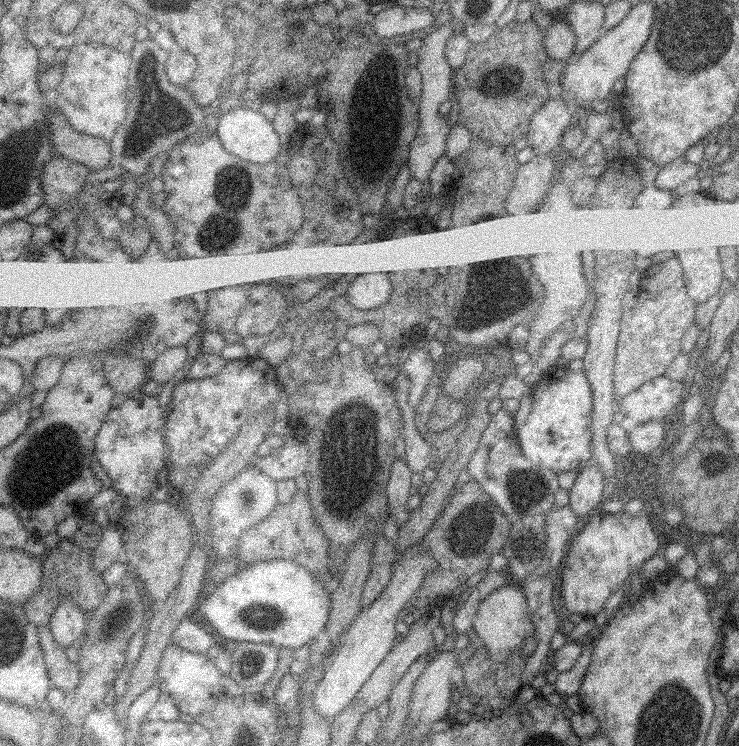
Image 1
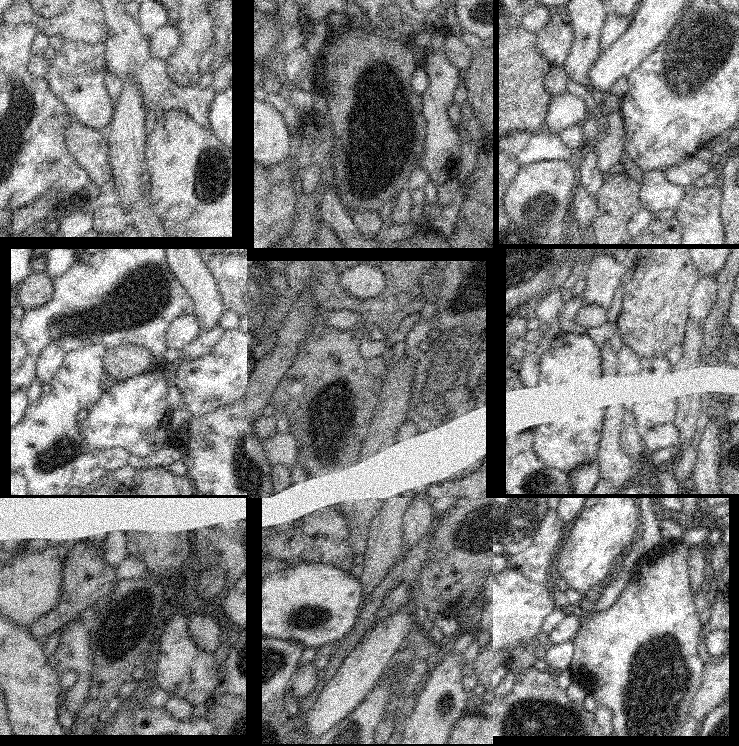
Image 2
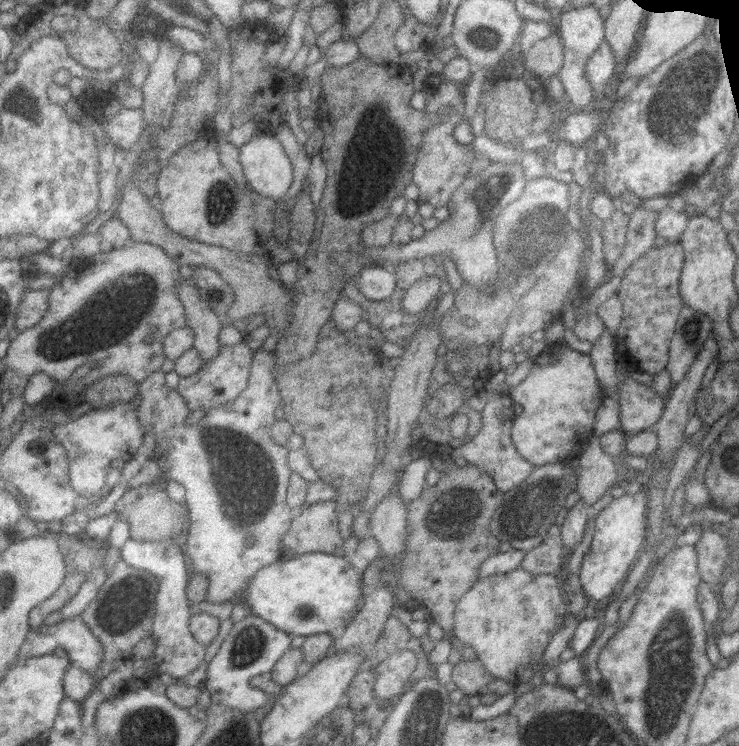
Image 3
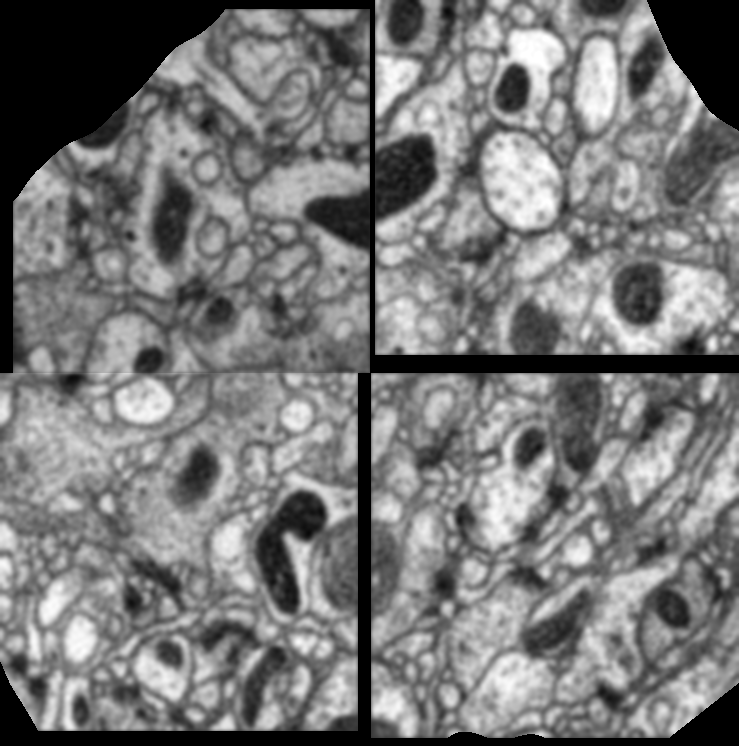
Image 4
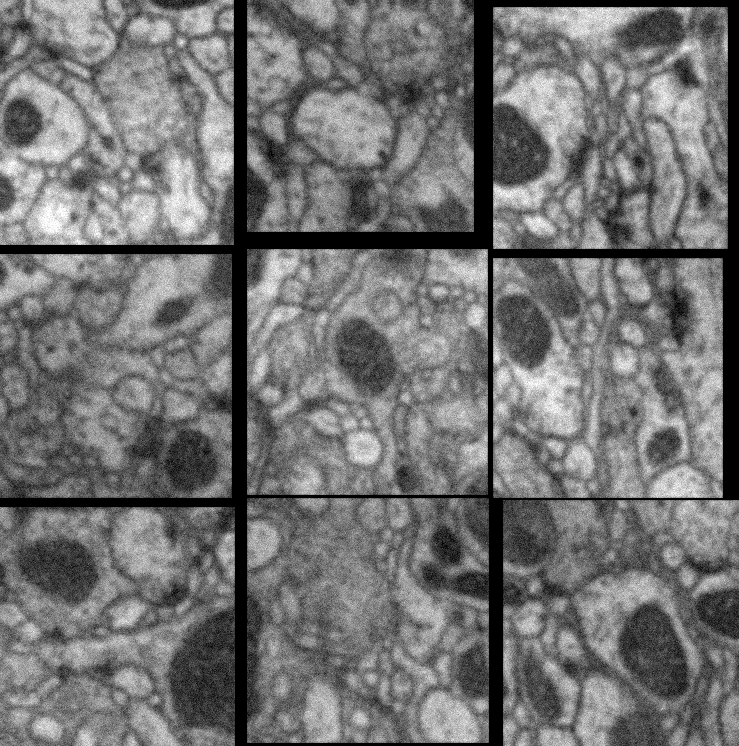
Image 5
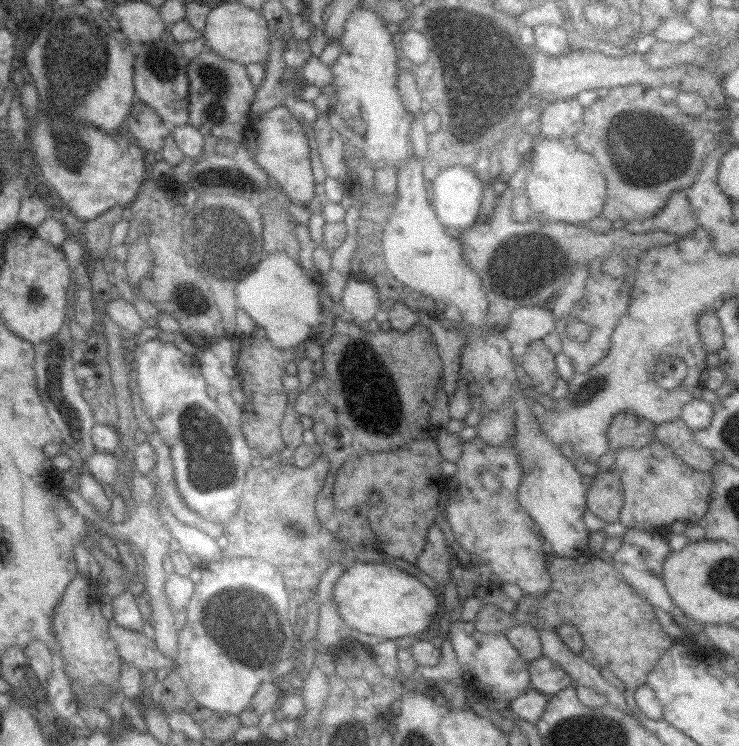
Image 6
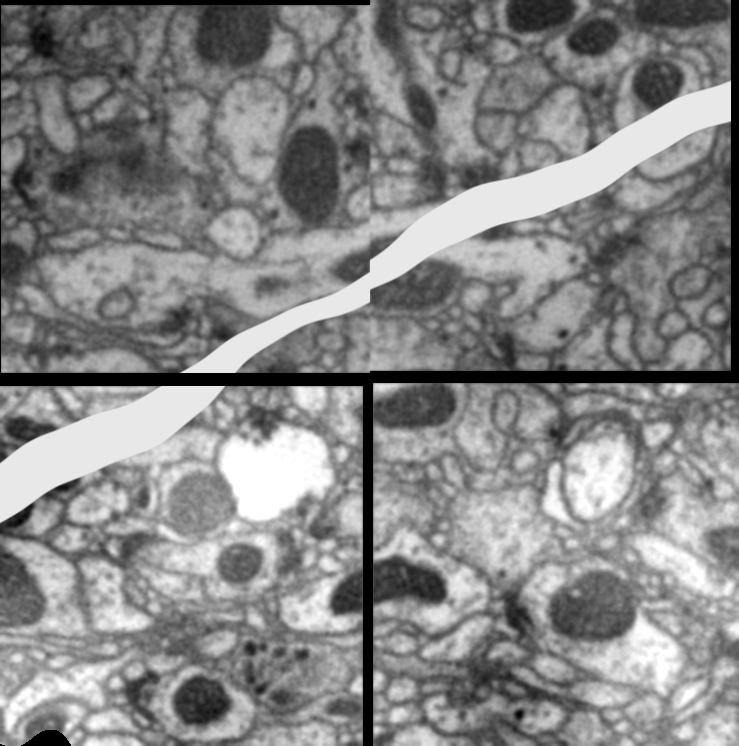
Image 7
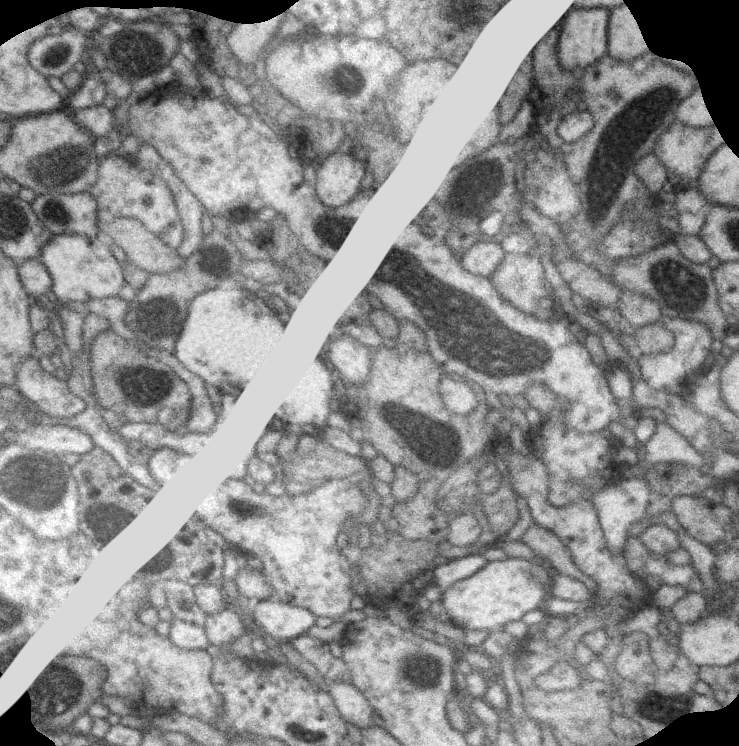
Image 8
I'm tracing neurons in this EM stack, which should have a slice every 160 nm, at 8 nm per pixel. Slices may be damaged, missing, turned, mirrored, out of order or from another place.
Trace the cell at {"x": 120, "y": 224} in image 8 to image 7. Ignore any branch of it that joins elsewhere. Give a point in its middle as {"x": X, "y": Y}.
{"x": 199, "y": 442}

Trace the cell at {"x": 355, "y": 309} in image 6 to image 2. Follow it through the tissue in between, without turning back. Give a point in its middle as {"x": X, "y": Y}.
{"x": 365, "y": 281}

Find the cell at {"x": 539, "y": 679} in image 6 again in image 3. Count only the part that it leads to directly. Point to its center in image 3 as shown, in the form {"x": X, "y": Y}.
{"x": 177, "y": 653}

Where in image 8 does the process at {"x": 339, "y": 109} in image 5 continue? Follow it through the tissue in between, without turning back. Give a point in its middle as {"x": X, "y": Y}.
{"x": 500, "y": 592}

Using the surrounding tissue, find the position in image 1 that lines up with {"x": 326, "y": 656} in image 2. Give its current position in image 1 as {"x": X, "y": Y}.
{"x": 309, "y": 662}

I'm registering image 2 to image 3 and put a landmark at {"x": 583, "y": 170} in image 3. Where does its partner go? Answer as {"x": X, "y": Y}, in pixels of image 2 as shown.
{"x": 586, "y": 148}

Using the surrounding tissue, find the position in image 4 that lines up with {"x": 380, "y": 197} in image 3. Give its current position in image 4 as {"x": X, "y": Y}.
{"x": 226, "y": 476}

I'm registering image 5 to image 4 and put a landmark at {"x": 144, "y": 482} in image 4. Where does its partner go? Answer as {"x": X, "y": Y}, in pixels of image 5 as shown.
{"x": 301, "y": 607}

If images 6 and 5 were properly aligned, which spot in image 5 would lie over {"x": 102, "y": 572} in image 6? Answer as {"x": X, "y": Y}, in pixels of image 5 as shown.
{"x": 648, "y": 214}

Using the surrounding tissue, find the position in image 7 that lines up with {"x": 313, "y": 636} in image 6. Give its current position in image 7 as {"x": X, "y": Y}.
{"x": 614, "y": 537}

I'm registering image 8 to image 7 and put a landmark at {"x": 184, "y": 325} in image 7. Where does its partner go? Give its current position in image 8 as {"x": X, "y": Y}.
{"x": 241, "y": 217}

